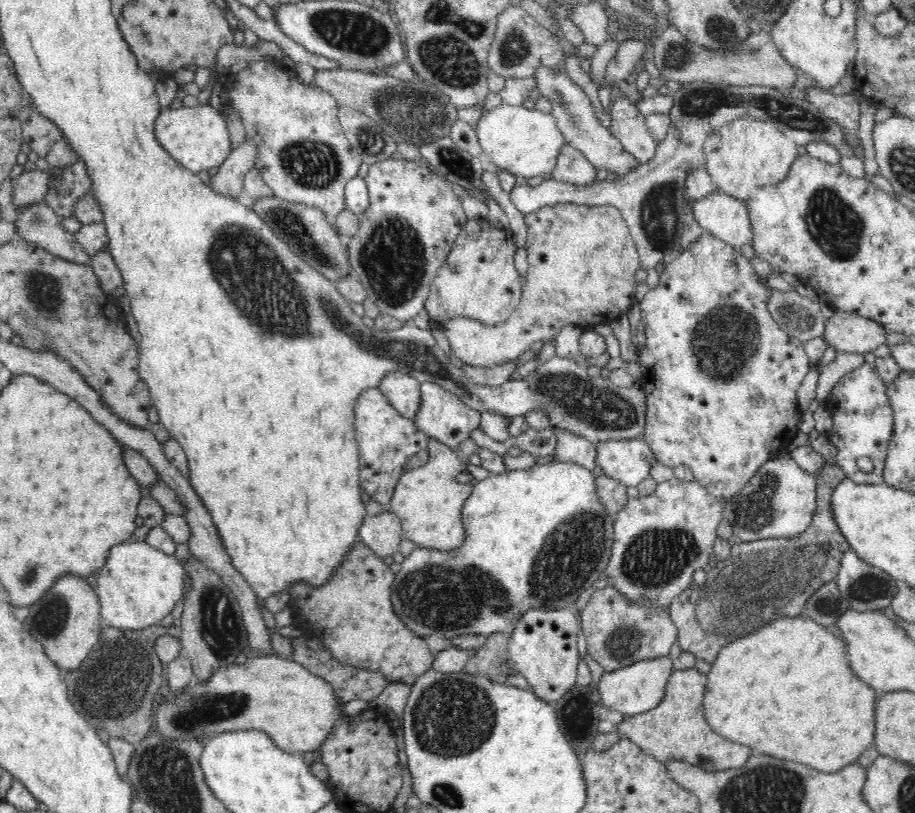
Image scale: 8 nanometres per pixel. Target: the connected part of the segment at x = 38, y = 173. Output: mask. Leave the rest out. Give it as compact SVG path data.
M40 169L34 171L23 171L12 182L13 187L13 206L30 207L31 204L43 203L48 194L48 184L50 183L51 175L49 172Z

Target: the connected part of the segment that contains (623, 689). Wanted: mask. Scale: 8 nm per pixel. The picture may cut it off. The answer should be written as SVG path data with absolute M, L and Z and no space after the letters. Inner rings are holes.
M668 656L640 660L636 664L626 665L614 672L605 672L595 682L599 690L601 704L612 710L618 710L628 717L648 712L662 700L665 684L673 671L673 660Z

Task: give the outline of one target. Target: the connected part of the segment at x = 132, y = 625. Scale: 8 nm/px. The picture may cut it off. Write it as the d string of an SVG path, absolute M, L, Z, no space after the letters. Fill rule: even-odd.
M146 542L116 544L109 549L104 566L96 574L96 595L100 603L100 618L110 622L110 628L140 630L160 623L185 594L185 570L172 555L149 546Z

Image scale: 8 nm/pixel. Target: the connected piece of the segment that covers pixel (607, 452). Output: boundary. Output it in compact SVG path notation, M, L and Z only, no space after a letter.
M610 439L595 444L595 466L605 476L624 486L637 486L649 476L649 464L656 460L648 443L638 439Z

